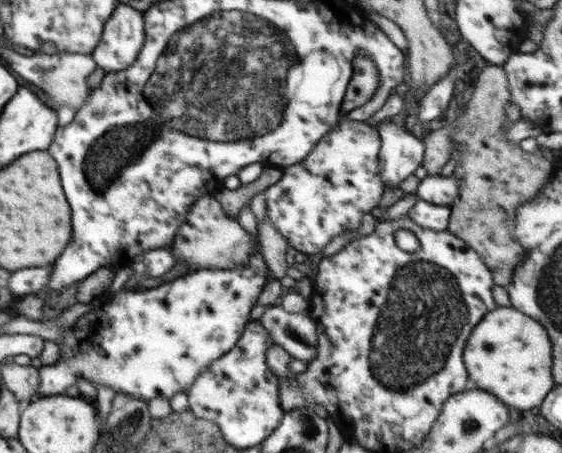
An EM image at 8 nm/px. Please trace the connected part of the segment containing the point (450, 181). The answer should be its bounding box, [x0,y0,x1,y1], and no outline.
[415,175,460,207]

